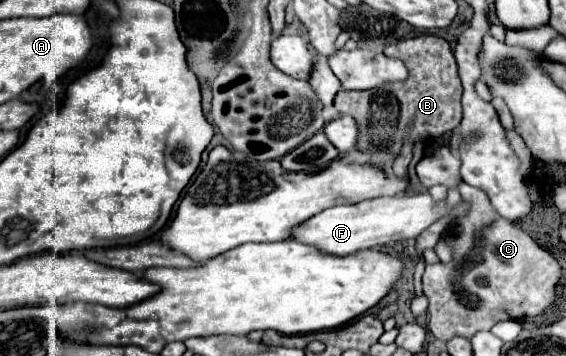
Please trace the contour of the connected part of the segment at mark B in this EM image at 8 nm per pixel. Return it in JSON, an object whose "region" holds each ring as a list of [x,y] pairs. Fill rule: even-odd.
{"region":[[[421,34],[415,38],[399,40],[385,48],[387,56],[399,58],[409,68],[409,78],[403,82],[383,84],[371,90],[341,90],[335,96],[335,108],[341,114],[351,114],[359,122],[359,142],[361,152],[371,154],[371,164],[383,166],[389,158],[397,156],[401,150],[401,138],[411,126],[411,140],[439,138],[443,132],[459,126],[461,110],[461,92],[455,56],[447,40],[435,34]],[[373,146],[373,148],[365,148]]]}

